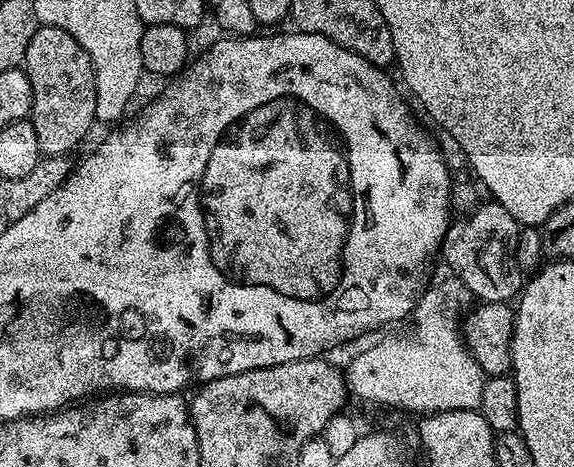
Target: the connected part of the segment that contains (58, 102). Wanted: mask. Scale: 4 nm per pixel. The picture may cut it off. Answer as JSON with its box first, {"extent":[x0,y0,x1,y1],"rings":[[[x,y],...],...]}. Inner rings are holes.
{"extent":[23,27,97,157],"rings":[[[38,27],[35,38],[27,42],[27,54],[23,65],[27,78],[31,82],[33,91],[33,105],[29,115],[35,126],[35,134],[39,138],[39,150],[42,157],[63,156],[68,157],[72,148],[77,148],[81,144],[81,139],[92,130],[93,124],[97,120],[95,114],[95,74],[91,66],[91,58],[67,30],[58,28]]]}

